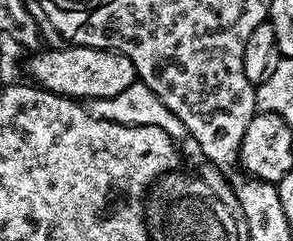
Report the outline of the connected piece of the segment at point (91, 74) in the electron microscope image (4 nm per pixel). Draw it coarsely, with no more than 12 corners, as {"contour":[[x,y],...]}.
{"contour":[[64,44],[28,55],[30,79],[65,98],[138,81],[118,50]]}

